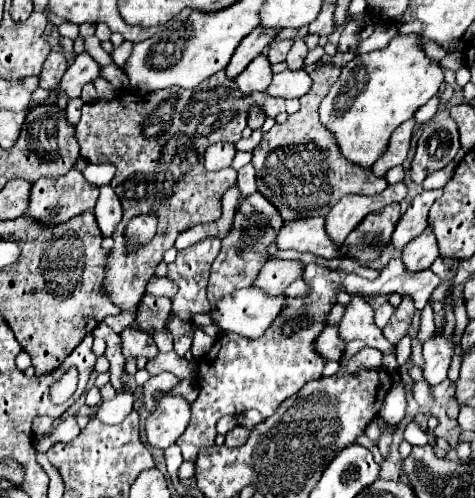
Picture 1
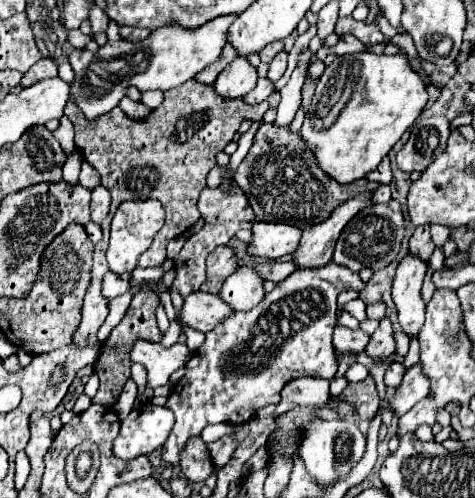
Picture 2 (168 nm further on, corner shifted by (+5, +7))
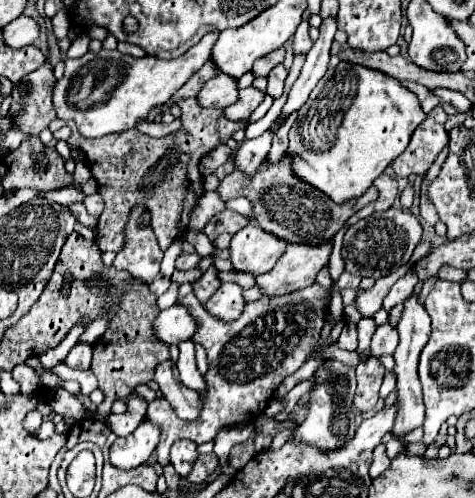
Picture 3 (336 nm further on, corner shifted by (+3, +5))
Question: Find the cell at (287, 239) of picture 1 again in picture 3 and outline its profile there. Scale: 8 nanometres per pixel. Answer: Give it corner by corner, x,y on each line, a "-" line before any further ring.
247,225
231,237
229,261
237,273
261,275
273,269
285,251
285,241
261,231
261,227

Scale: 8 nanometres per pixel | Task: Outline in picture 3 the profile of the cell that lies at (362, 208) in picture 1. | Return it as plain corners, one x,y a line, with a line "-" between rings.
291,243
275,267
269,273
257,277
257,287
267,297
289,295
293,291
305,289
315,283
317,271
327,265
329,255
331,243
321,247

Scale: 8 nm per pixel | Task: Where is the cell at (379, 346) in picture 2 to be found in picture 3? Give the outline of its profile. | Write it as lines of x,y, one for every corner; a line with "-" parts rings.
369,357
367,363
357,365
355,407
359,411
369,411
369,409
373,409
377,405
383,375
385,375
385,367
377,361
377,357

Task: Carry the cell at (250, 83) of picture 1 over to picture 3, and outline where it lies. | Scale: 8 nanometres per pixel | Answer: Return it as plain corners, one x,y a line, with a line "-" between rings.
219,73
213,79
209,79
203,89
197,93
197,103
201,107
215,107
215,109
225,109
229,105
233,105
239,97
239,89
237,89
237,81

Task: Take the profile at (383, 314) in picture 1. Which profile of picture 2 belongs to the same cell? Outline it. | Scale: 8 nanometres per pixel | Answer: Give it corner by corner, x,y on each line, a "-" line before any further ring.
353,299
345,305
345,309
357,319
357,321
365,321
367,319
367,305
361,299

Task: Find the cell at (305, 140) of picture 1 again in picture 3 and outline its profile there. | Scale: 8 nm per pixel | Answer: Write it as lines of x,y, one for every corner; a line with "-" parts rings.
283,157
277,165
267,165
263,161
253,179
245,179
241,173
233,171
219,183
217,193
223,201
229,201
239,195
247,195
253,201
255,217
263,231
277,235
277,239
285,243
303,243
303,245
319,245
331,241
351,215
361,211
365,205
377,201
379,197
377,189
371,187
363,197
337,205
327,195
315,191
307,183
301,183
291,171
291,161
293,161
291,157

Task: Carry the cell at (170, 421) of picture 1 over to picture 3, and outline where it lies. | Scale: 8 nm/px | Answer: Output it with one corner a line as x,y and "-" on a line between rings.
143,421
129,437
119,437
111,445
111,463
117,469
133,469
143,465
159,443
159,427

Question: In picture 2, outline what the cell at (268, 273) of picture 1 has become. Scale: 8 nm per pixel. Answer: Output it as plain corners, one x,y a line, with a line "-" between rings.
239,267
227,281
219,293
233,309
249,311
265,297
263,277
253,267

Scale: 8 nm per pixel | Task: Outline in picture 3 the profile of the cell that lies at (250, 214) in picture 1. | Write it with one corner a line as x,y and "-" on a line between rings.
209,267
203,273
203,277
193,283
193,293
199,299
199,303
205,303
219,289
219,285
221,285
221,281
217,279
217,269
215,267

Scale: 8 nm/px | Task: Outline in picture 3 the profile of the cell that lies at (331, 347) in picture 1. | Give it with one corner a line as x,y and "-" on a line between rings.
389,323
377,327
373,341
371,341
371,351
373,355
385,355
385,353
393,353
397,347
397,329
391,327

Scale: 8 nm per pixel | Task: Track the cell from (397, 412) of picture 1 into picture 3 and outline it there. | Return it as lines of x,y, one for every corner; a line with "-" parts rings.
379,445
377,449
375,449
375,453
373,453
373,463
371,463
371,469
369,469
369,475
371,475
371,479
375,479
375,477
379,477
387,467
389,467
389,457
387,457
387,453
385,453
385,447
383,445

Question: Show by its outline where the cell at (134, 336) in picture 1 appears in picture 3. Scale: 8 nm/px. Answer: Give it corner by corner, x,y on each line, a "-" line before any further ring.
165,361
155,371
155,381
159,383
163,399
169,401
173,411
185,419
185,421
197,421
197,415
201,413
201,399
199,393
193,389
187,389
181,379
177,365
171,361

